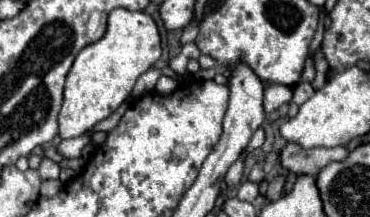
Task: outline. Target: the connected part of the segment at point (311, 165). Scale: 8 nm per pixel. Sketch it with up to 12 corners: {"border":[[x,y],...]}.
{"border":[[286,144],[280,164],[296,176],[314,176],[330,162],[346,160],[344,146],[304,150]]}

